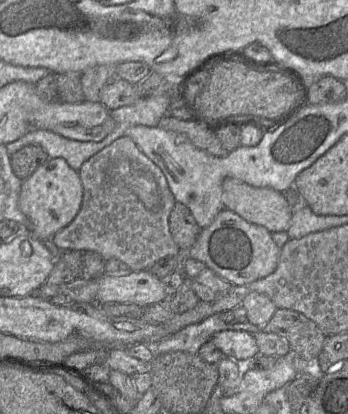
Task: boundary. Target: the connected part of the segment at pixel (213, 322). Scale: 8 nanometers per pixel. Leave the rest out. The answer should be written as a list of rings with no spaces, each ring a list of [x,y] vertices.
[[[219,314],[212,315],[200,323],[189,325],[181,331],[177,332],[172,336],[168,336],[156,344],[148,344],[153,347],[153,350],[156,354],[164,354],[168,352],[182,351],[190,354],[197,354],[198,350],[207,342],[211,340],[211,338],[220,331],[244,331],[250,334],[255,334],[260,332],[260,328],[251,324],[229,324],[224,322]]]

